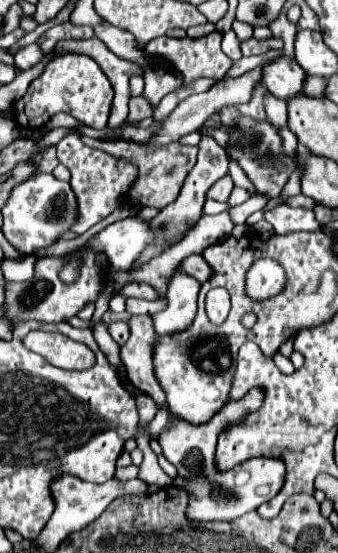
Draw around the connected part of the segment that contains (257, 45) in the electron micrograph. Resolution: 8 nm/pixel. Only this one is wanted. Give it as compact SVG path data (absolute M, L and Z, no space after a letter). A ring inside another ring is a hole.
M248 38L242 42L242 54L244 56L252 56L256 52L268 52L270 48L282 48L282 40L278 40L278 38L268 38L268 40Z

